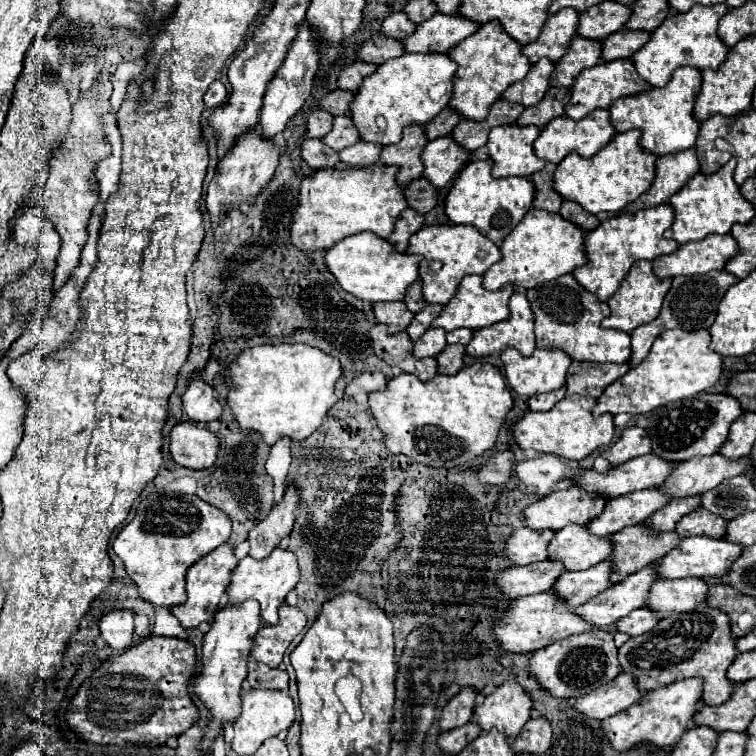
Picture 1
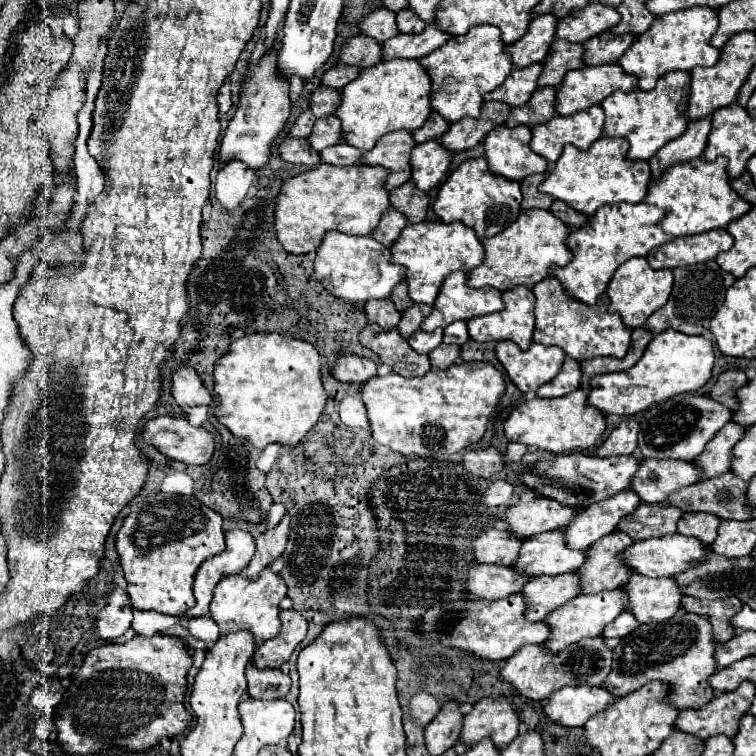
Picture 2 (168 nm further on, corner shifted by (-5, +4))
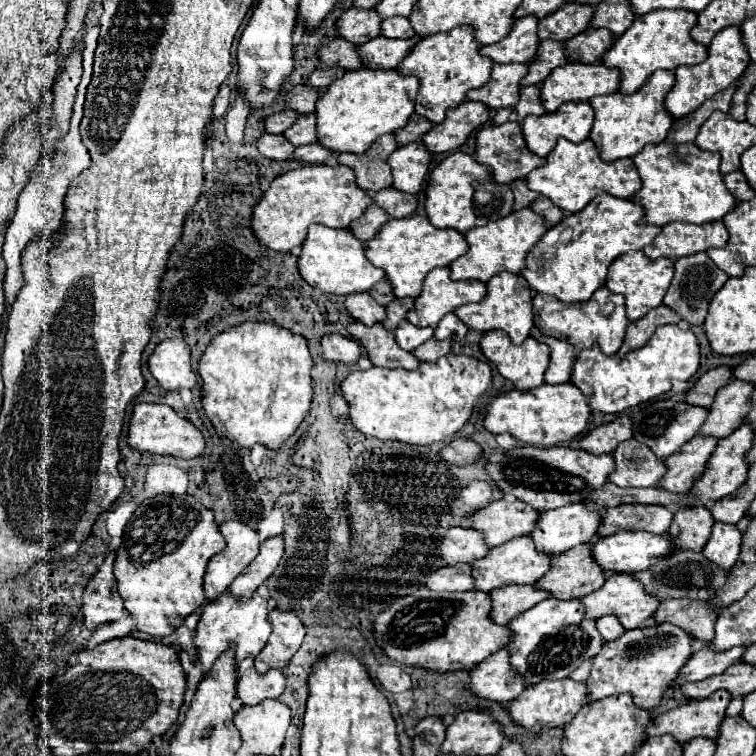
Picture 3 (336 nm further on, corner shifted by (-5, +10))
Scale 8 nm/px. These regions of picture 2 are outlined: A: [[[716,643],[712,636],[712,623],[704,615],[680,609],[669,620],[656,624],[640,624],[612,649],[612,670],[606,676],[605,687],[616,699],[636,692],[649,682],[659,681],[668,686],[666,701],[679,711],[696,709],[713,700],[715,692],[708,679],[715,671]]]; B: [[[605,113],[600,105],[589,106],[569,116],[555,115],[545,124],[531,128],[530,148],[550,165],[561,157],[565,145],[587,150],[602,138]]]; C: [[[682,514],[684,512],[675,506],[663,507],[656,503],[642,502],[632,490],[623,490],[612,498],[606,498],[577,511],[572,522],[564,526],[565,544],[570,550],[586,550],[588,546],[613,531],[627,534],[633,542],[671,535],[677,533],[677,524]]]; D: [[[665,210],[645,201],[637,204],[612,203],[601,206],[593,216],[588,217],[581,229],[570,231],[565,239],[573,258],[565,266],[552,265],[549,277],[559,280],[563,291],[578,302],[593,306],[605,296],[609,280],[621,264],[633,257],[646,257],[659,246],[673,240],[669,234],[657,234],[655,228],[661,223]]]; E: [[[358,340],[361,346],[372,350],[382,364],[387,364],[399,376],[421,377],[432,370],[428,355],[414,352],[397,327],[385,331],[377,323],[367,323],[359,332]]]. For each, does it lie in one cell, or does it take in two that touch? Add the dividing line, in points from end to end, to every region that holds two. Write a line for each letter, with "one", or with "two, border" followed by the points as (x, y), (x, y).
A: one
B: one
C: two, border (642, 504), (624, 516), (616, 526), (616, 530)
D: one
E: one

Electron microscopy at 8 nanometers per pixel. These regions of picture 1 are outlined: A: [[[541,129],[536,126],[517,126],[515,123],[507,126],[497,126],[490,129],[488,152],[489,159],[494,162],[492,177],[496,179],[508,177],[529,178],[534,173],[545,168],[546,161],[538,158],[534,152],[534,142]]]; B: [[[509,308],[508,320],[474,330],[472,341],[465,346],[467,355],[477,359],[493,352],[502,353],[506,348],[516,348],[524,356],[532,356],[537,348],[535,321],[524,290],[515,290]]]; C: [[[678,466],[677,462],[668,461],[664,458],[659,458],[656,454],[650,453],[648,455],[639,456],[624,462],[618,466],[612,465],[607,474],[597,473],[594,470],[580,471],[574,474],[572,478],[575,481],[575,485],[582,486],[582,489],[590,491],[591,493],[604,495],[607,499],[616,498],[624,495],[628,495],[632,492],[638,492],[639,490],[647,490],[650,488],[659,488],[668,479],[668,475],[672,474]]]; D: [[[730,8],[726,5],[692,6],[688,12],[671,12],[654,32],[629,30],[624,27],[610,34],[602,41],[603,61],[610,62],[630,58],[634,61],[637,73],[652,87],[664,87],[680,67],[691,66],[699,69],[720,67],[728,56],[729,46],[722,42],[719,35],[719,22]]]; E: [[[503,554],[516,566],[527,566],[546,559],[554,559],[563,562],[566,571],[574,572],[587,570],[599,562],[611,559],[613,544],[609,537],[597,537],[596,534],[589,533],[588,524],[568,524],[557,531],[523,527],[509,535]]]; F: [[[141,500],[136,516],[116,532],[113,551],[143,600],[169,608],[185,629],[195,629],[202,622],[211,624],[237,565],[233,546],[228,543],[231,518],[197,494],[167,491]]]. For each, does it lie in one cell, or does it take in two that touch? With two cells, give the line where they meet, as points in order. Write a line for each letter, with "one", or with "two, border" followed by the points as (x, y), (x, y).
A: one
B: one
C: one
D: two, border (651, 33), (650, 39), (630, 58)
E: two, border (556, 531), (548, 542), (548, 558)
F: two, border (227, 543), (224, 542), (206, 553), (186, 571), (183, 583), (186, 599), (169, 608)

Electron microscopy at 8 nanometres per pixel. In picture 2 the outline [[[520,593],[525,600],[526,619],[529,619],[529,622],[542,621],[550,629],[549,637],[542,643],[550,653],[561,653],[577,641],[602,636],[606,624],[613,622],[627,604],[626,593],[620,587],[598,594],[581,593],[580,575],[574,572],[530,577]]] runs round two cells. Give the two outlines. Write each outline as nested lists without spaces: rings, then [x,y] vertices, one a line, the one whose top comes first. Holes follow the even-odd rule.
[[[574,572],[555,576],[530,577],[520,590],[525,600],[526,619],[529,622],[544,620],[546,614],[559,608],[581,593],[580,575]]]
[[[620,587],[598,594],[580,593],[575,598],[570,598],[567,603],[552,610],[552,613],[546,614],[542,620],[550,629],[549,637],[542,643],[543,647],[550,653],[561,653],[567,646],[577,641],[602,636],[606,624],[613,622],[624,611],[625,604],[627,604],[626,593]]]

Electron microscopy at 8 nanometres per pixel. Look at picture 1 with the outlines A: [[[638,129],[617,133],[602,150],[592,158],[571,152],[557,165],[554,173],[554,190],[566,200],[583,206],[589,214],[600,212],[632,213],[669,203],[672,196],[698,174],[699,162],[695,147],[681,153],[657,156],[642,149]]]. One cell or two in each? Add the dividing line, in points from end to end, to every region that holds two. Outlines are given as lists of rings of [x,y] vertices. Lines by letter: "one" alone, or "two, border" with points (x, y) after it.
A: two, border (659, 157), (655, 161), (655, 177), (651, 185), (621, 212)

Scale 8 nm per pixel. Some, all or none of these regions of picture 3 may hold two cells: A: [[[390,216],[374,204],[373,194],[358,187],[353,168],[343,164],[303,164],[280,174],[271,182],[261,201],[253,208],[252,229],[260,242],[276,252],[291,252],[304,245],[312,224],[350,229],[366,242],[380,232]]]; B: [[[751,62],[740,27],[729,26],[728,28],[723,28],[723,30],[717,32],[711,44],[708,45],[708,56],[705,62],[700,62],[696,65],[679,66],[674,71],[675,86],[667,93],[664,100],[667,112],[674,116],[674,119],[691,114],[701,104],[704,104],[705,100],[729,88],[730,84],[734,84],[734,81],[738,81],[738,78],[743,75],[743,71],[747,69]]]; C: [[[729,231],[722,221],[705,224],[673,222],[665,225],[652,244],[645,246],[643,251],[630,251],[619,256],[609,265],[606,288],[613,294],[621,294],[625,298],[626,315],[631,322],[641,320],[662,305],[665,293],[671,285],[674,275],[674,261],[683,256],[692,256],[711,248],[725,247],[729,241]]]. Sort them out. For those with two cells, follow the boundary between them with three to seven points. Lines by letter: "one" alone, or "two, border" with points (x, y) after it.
A: two, border (373, 204), (349, 226), (350, 228)
B: one
C: two, border (643, 251), (651, 260), (664, 256), (669, 257), (673, 261)

